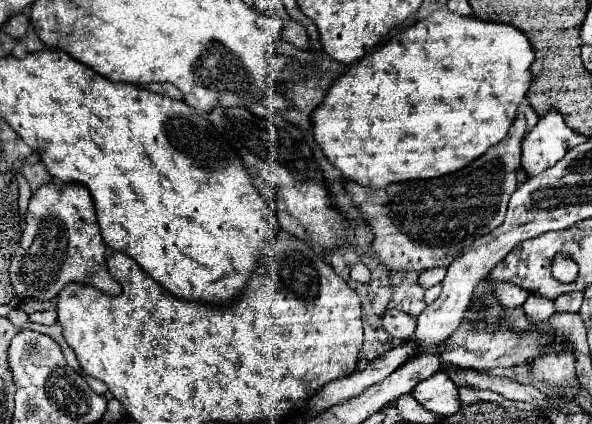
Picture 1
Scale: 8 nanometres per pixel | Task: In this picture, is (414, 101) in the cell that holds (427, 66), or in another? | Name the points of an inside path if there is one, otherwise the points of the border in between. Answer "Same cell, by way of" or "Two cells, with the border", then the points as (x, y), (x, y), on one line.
Same cell, by way of (419, 97)

